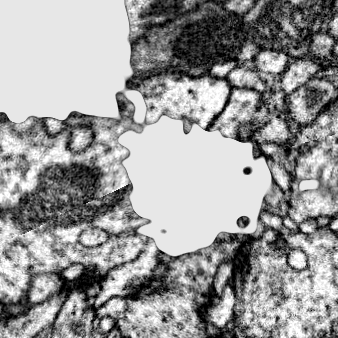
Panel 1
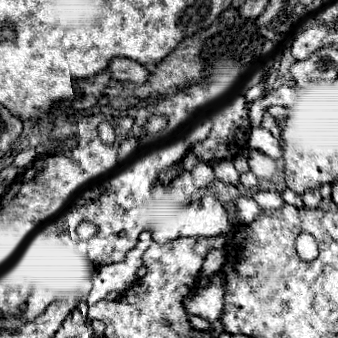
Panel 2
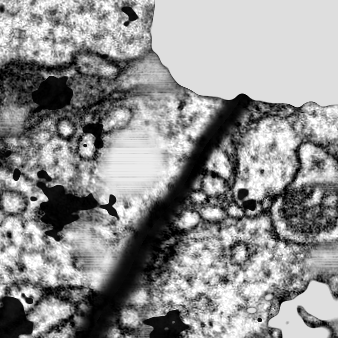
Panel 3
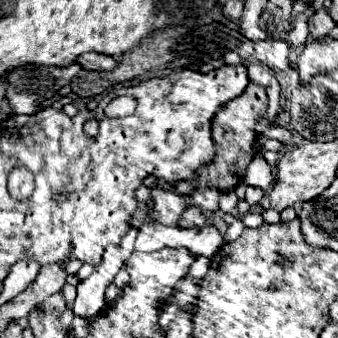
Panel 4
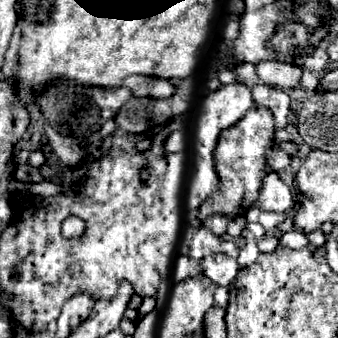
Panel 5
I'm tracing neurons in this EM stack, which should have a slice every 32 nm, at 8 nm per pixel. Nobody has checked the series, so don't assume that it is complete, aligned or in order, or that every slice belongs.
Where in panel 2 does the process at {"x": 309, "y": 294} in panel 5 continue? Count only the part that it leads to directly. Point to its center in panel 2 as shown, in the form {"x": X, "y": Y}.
{"x": 296, "y": 307}

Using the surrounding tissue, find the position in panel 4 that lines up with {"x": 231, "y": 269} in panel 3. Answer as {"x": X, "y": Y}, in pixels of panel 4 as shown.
{"x": 276, "y": 276}

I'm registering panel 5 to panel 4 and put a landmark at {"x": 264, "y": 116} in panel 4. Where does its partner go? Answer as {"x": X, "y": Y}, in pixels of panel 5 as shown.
{"x": 271, "y": 134}

